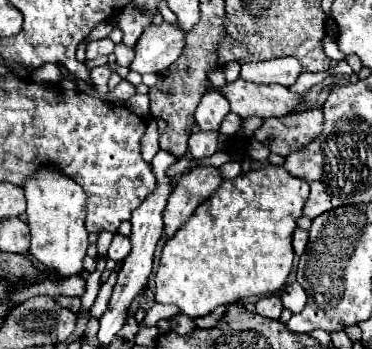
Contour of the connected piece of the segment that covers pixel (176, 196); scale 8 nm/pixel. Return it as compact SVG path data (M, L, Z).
M197 166L189 174L183 174L171 192L171 198L167 200L163 222L165 222L165 234L167 238L173 236L175 230L183 226L183 222L189 220L189 216L195 212L195 208L205 202L223 182L219 168L213 166Z

